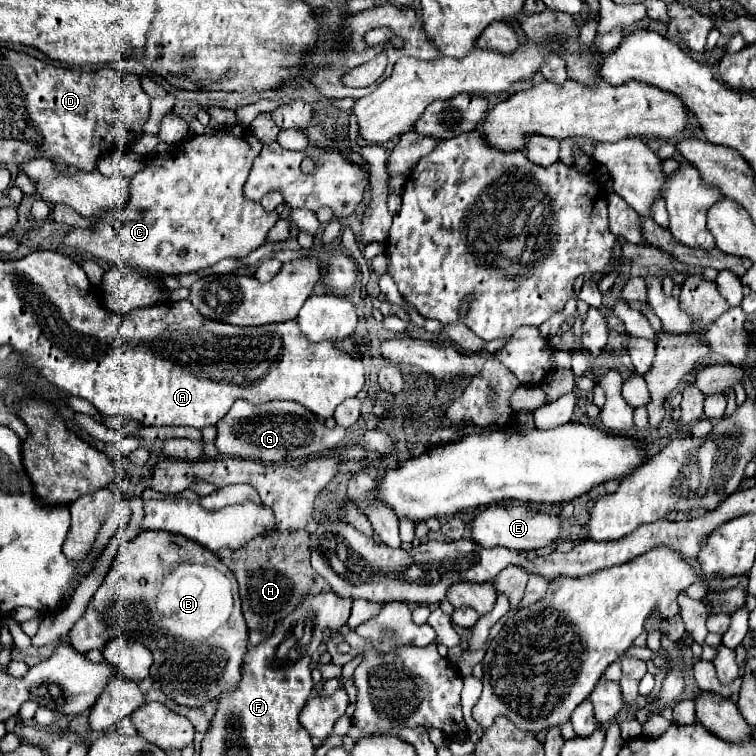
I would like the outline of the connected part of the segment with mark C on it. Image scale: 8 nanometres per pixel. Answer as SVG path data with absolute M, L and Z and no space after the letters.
M236 124L216 130L212 136L192 134L164 166L154 166L150 160L146 168L132 178L132 194L128 208L122 212L110 212L102 220L94 222L94 230L74 228L66 236L68 248L90 252L94 258L104 258L116 264L130 264L150 272L164 272L170 276L190 274L220 262L222 258L248 256L256 246L266 242L268 230L278 220L278 214L268 214L258 202L248 202L242 194L242 186L248 178L254 158L260 154L262 142L244 126Z

